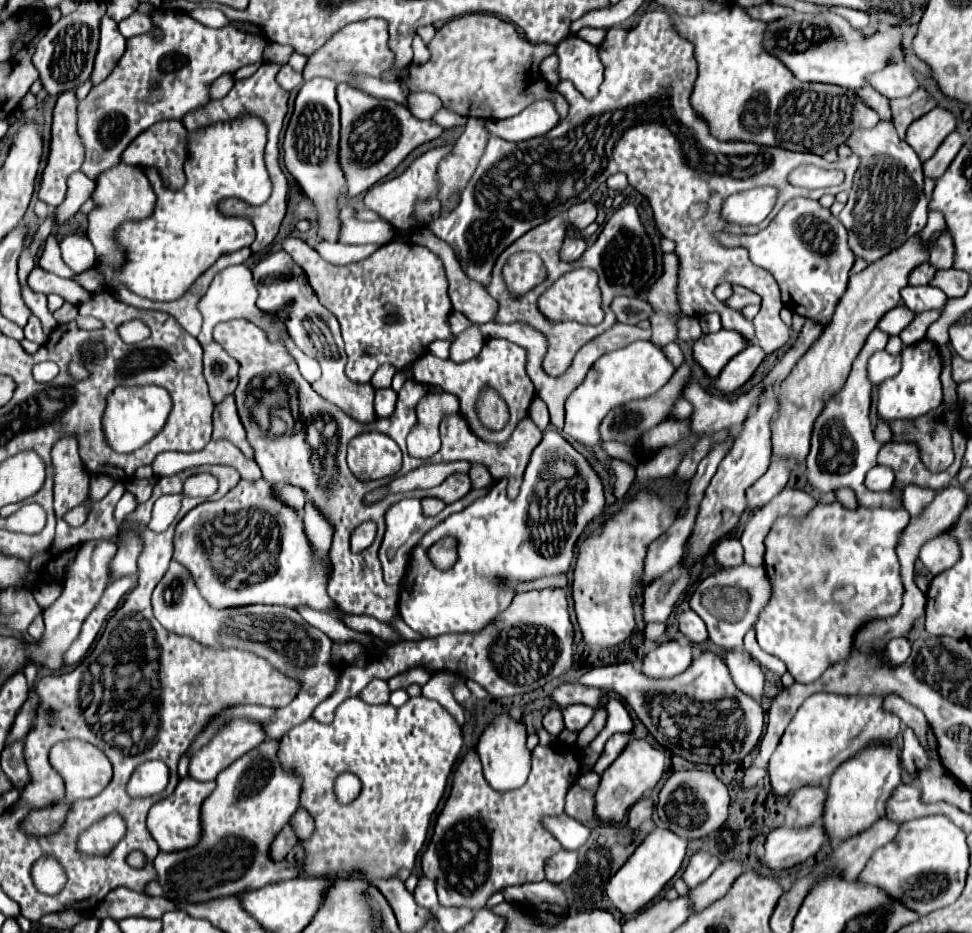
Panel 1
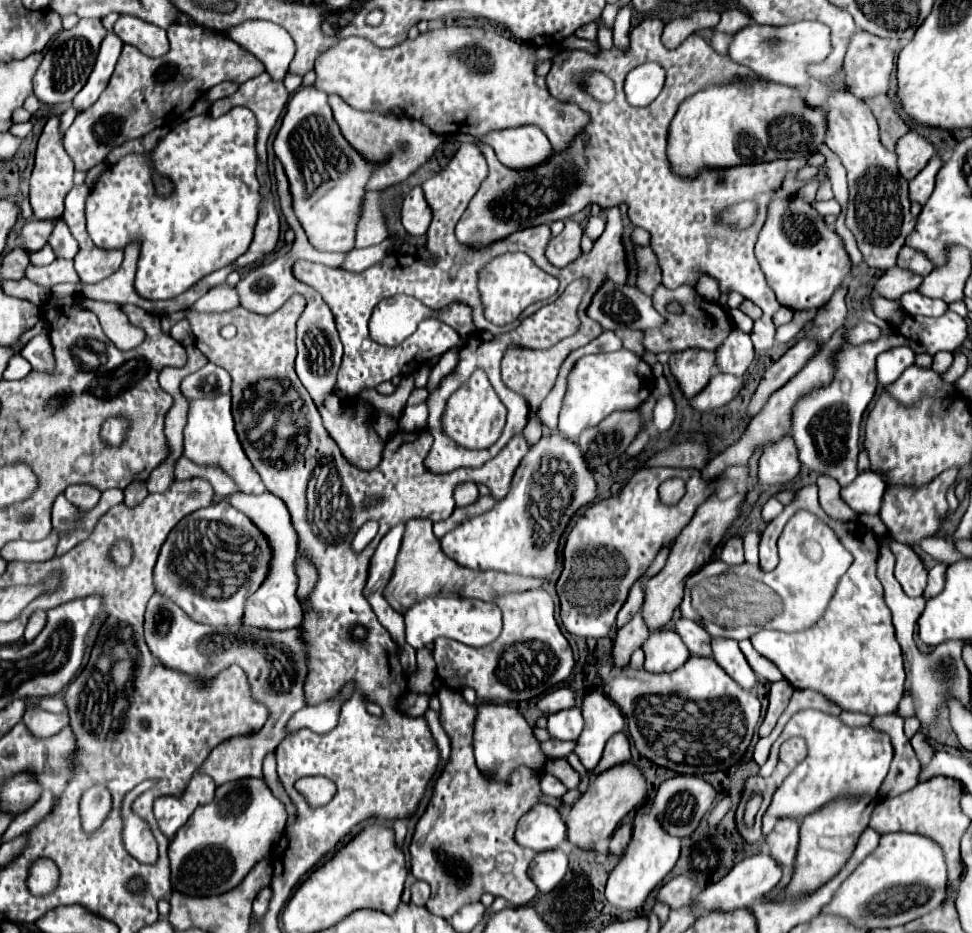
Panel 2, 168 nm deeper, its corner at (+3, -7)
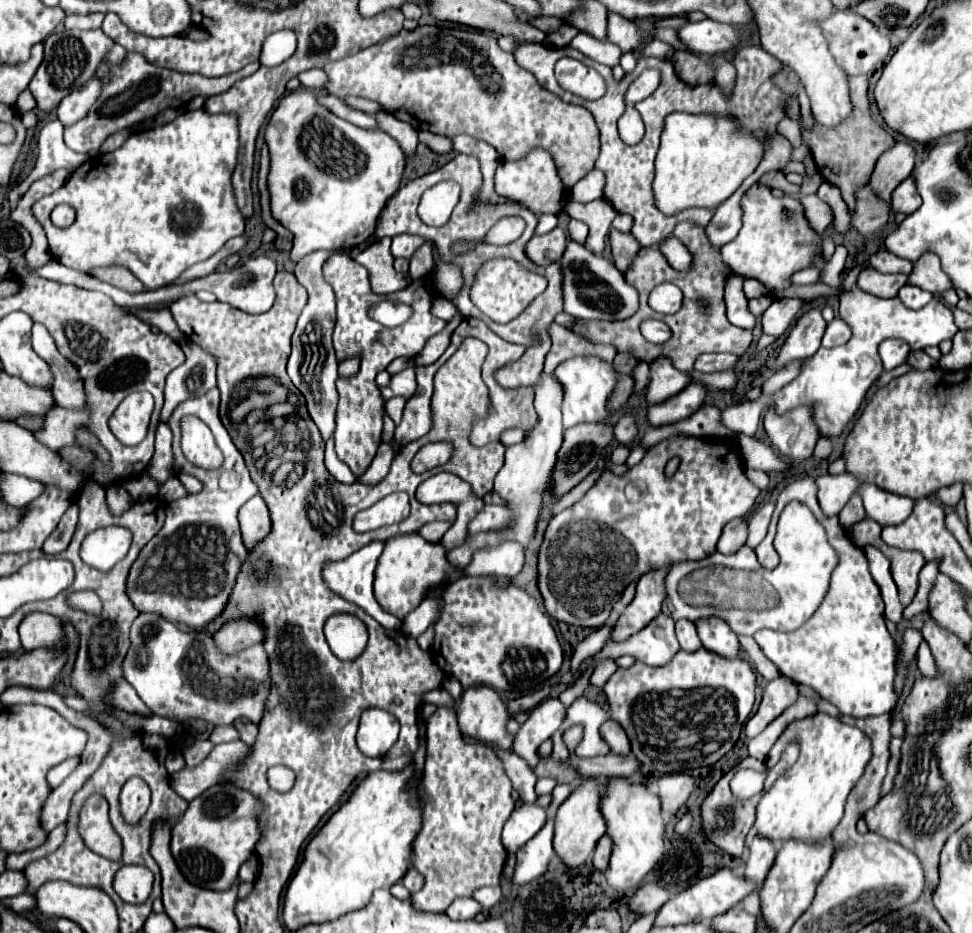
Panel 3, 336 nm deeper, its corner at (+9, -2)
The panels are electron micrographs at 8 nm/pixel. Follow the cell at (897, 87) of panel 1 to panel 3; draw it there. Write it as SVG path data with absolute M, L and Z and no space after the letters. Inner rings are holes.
M836 12L832 18L822 22L824 36L828 38L830 52L834 60L846 70L848 76L860 76L860 74L870 74L876 64L880 64L888 52L890 52L890 40L888 36L880 34L872 22L866 18L860 18L858 14L852 12Z

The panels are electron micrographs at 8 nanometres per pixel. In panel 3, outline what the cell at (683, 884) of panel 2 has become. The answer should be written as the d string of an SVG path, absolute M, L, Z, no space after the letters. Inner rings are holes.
M644 884L630 898L630 908L638 914L658 912L664 906L664 902L668 902L668 900L670 900L670 892L666 888L662 888L660 884Z

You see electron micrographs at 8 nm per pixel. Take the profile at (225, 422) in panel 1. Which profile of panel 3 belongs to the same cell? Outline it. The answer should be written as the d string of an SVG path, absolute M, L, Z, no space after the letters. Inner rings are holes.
M214 388L204 396L180 402L172 412L168 424L176 434L176 466L180 466L182 472L202 478L204 490L200 494L192 494L168 504L168 514L162 530L142 548L128 578L128 596L140 612L156 610L170 622L190 628L204 628L224 614L240 568L248 556L248 548L242 542L236 518L238 508L258 492L258 486L252 482L242 454L236 450L228 430L220 420L218 406L220 392ZM188 414L198 416L212 430L216 444L224 454L224 464L218 470L198 468L180 456L180 418Z

